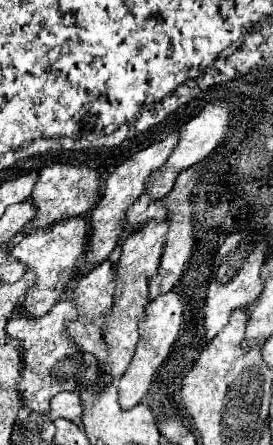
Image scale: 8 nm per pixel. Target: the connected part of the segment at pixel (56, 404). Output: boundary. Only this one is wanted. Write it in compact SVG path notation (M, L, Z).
M81 383L77 385L75 391L60 392L59 395L55 395L55 397L51 399L51 411L49 411L51 421L55 421L55 419L59 419L59 417L65 417L65 419L71 419L75 425L83 427L83 425L81 425L81 418L83 417L84 410L79 395Z

